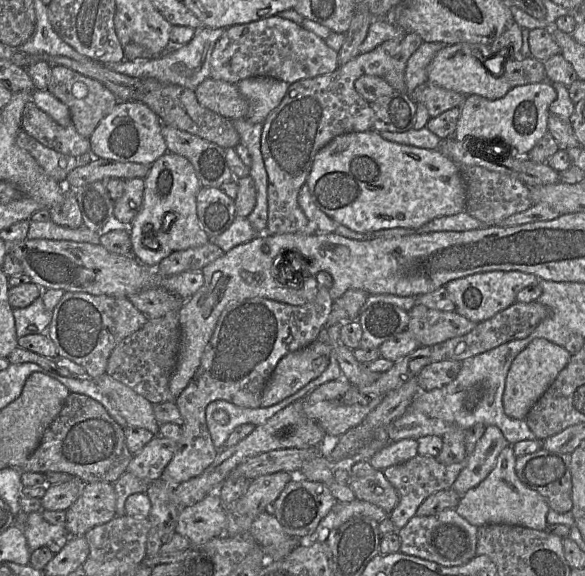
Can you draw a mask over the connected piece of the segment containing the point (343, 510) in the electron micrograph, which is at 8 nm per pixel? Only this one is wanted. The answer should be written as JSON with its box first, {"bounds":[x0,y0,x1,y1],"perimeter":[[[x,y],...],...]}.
{"bounds":[313,501,389,541],"perimeter":[[[365,501],[339,502],[323,518],[318,526],[318,532],[313,539],[323,541],[331,530],[339,527],[355,517],[367,517],[378,523],[389,517],[382,508]]]}

